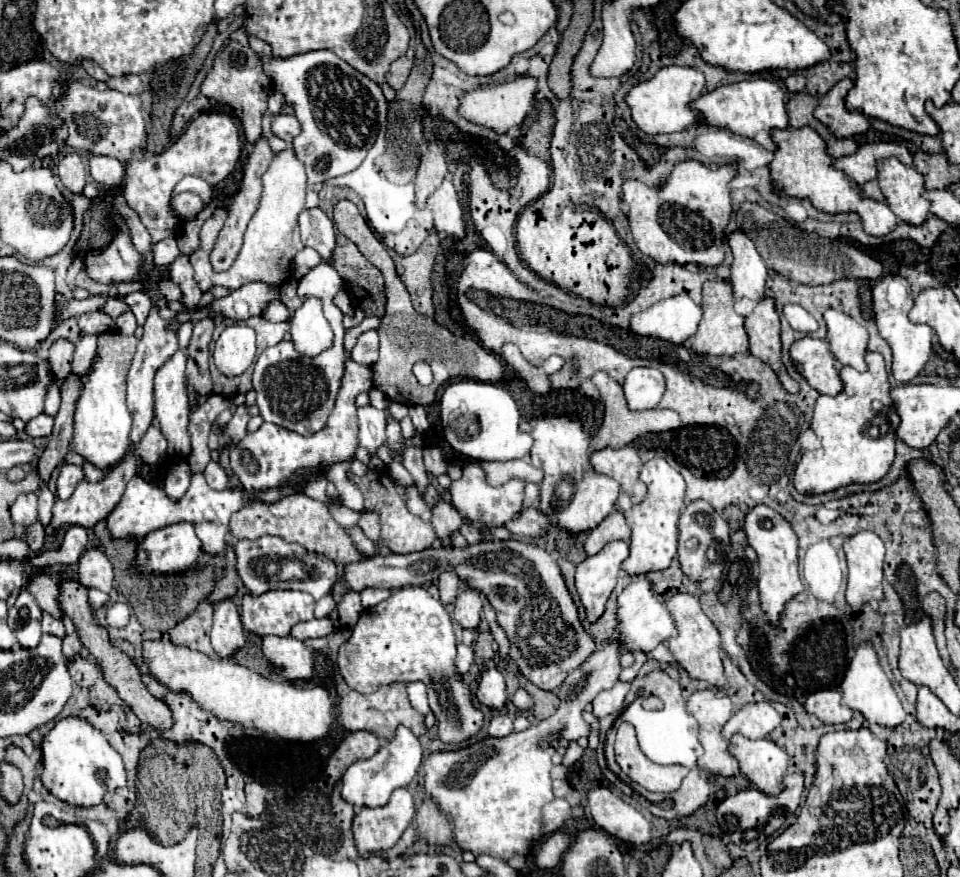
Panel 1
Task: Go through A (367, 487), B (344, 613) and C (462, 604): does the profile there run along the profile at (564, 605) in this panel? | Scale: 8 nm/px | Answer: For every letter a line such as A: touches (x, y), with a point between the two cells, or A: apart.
A: touches (409, 553)
B: touches (345, 590)
C: touches (472, 588)

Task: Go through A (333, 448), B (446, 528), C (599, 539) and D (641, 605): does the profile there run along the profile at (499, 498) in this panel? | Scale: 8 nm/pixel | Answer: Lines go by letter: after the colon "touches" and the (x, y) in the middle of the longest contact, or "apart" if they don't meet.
A: apart
B: touches (454, 505)
C: apart
D: apart

